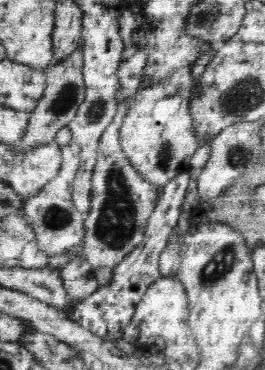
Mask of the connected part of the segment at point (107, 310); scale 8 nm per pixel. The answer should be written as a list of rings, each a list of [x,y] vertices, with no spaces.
[[[186,169],[178,173],[178,176],[171,178],[161,189],[157,205],[154,212],[149,216],[144,238],[140,246],[129,252],[113,268],[112,282],[106,286],[99,286],[94,294],[88,296],[86,300],[74,302],[70,310],[69,318],[76,321],[82,328],[89,330],[92,334],[100,336],[104,341],[123,341],[124,329],[132,322],[136,306],[141,302],[148,288],[160,278],[159,258],[163,248],[170,238],[174,229],[177,229],[178,215],[182,211],[182,202],[188,190],[190,173]]]

